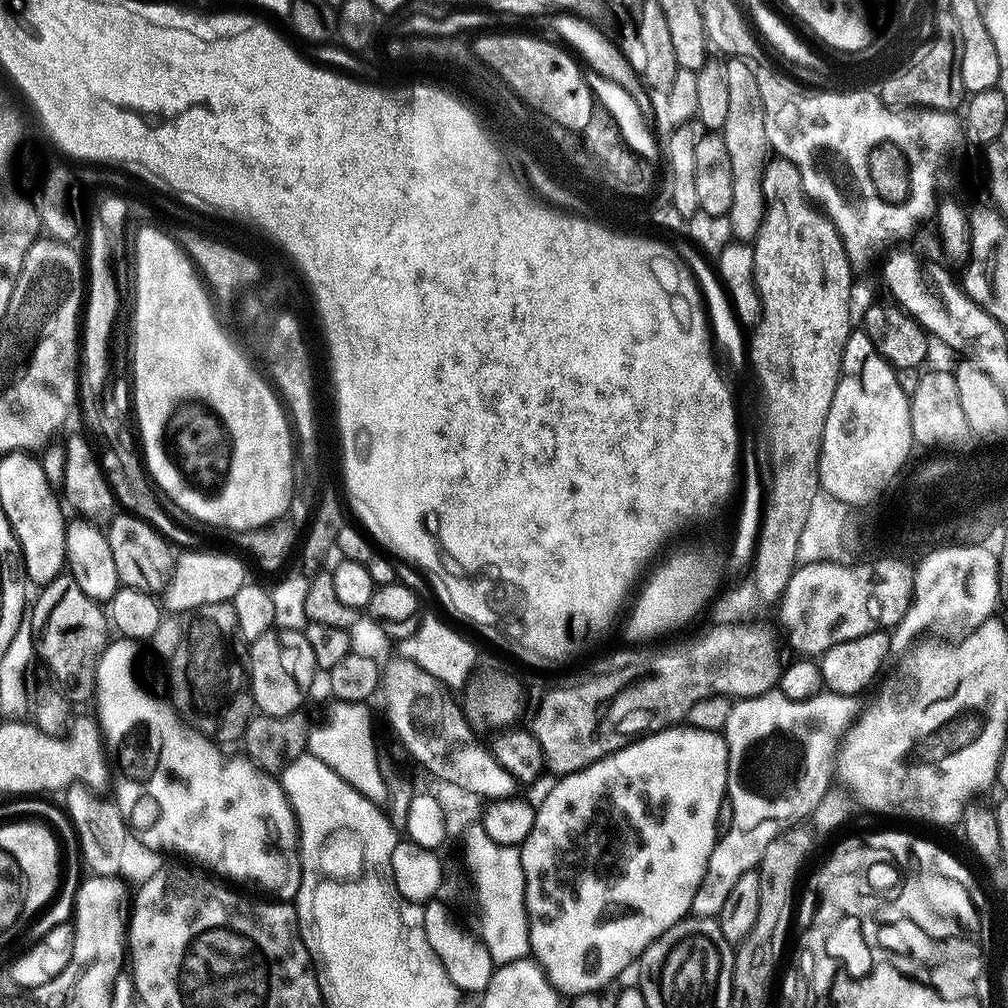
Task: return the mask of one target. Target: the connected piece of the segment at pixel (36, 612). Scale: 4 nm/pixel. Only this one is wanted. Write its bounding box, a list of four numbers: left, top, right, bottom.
[30,574,110,701]

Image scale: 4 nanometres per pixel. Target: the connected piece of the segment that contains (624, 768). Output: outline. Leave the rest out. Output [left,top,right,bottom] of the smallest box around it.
[519,726,728,998]

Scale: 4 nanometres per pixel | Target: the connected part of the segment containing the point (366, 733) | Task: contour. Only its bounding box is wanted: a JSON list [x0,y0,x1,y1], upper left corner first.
[307,703,389,807]

